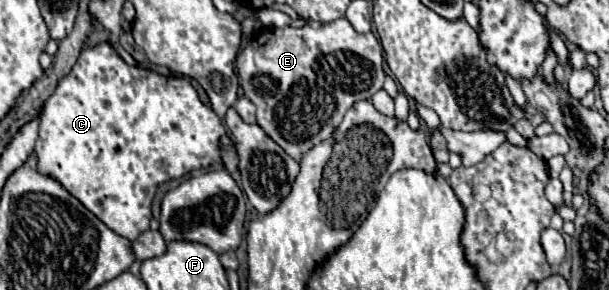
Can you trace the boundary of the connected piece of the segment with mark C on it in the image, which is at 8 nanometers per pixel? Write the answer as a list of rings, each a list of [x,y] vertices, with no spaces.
[[[103,42],[81,50],[71,74],[59,82],[55,94],[45,102],[39,118],[39,140],[35,152],[41,174],[59,180],[65,190],[69,190],[113,232],[135,240],[149,228],[151,200],[157,186],[171,178],[181,178],[191,170],[219,162],[219,138],[223,134],[223,122],[199,100],[189,80],[129,66],[109,42]]]

